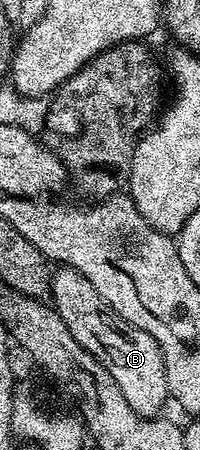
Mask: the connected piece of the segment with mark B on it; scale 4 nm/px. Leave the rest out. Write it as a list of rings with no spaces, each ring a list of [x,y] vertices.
[[[60,267],[51,277],[50,303],[55,313],[69,326],[69,334],[89,350],[113,374],[113,382],[121,386],[121,394],[125,394],[125,402],[137,410],[139,416],[158,417],[163,403],[168,403],[167,379],[165,378],[165,358],[161,354],[161,346],[145,334],[145,330],[137,330],[125,318],[108,308],[105,298],[93,290],[93,282],[85,278],[76,268]]]

